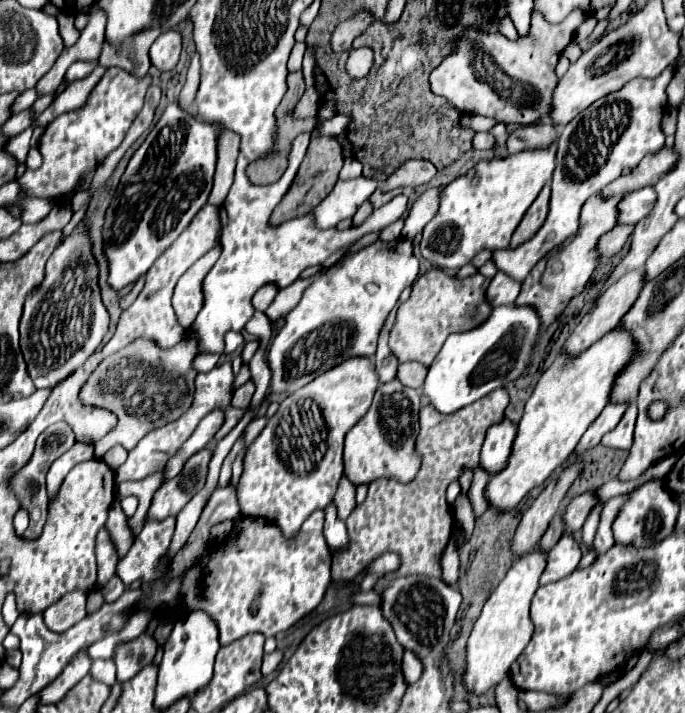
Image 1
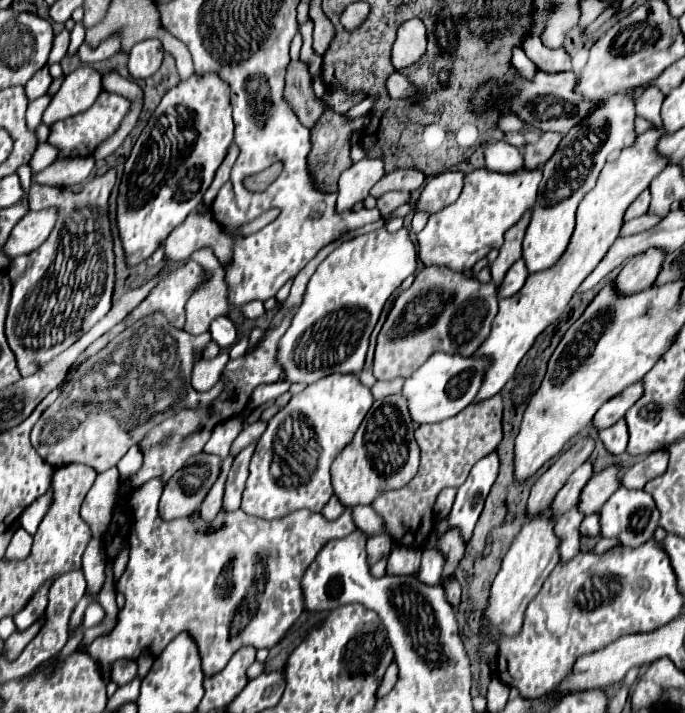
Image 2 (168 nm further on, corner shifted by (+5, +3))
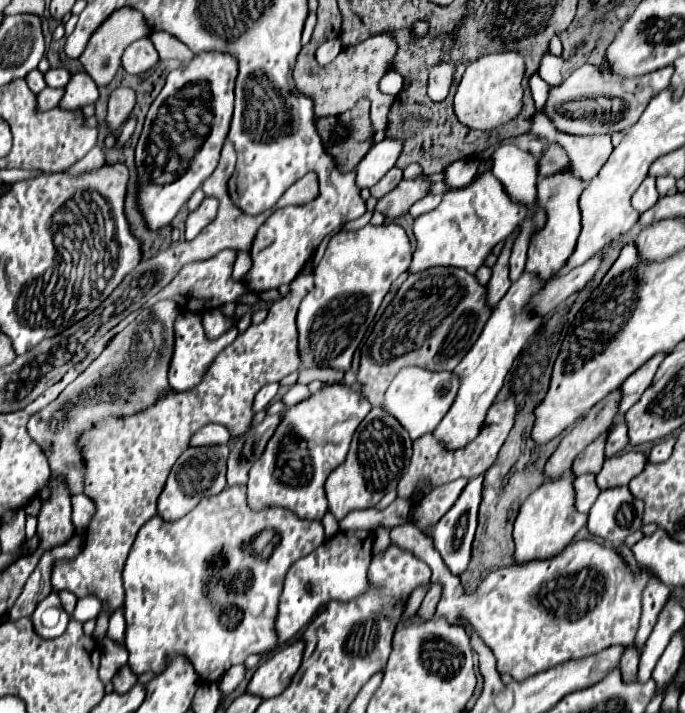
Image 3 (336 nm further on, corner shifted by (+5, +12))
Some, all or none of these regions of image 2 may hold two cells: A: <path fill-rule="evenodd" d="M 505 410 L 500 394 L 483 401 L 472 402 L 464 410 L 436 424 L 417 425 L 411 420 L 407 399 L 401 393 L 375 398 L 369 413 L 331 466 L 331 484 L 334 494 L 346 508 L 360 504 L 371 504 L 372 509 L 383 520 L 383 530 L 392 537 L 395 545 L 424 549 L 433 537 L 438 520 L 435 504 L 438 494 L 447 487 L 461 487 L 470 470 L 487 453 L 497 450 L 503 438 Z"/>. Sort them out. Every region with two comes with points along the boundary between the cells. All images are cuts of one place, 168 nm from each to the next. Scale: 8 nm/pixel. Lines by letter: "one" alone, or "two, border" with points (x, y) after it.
A: two, border (417, 425), (414, 437), (420, 458), (415, 475), (399, 488), (384, 490), (371, 504)

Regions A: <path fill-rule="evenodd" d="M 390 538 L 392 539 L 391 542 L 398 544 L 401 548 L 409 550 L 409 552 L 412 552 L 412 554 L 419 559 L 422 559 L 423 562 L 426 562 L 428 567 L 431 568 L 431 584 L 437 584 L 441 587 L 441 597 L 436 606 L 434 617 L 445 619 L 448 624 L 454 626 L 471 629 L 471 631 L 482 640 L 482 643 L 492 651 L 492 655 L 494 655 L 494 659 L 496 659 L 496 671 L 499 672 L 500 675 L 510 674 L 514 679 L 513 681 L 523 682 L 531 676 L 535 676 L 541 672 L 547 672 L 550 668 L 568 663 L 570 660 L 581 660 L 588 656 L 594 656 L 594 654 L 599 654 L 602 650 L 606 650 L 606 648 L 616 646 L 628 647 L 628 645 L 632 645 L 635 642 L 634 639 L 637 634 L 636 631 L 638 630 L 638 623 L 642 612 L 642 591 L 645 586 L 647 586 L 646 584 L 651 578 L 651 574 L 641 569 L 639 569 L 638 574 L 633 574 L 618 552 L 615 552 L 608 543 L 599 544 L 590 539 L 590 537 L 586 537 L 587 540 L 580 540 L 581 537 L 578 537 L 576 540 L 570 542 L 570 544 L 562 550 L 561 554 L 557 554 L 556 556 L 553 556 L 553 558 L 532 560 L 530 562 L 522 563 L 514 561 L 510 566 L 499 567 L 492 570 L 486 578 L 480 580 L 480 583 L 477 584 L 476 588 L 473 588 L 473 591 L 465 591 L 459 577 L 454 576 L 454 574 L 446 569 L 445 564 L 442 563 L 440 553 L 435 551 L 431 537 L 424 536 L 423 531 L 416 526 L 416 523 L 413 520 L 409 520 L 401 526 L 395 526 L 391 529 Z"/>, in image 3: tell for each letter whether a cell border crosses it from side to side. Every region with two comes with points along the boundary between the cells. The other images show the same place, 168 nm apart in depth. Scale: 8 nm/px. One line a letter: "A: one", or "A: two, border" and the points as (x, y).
A: one

